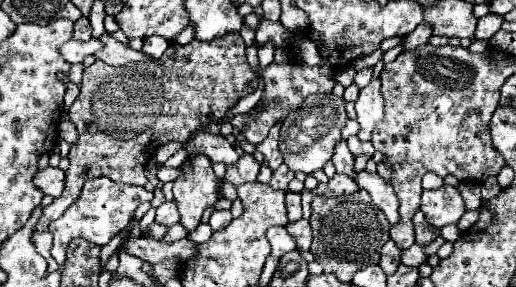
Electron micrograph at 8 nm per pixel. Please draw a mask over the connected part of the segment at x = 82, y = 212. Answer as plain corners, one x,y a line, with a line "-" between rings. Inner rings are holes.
94,178
92,182
86,182
80,198
70,206
70,210
66,210
58,220
54,220
50,224
50,232
54,236
52,256
62,266
66,246
70,244
72,238
84,238
98,246
108,244
120,230
124,230
130,224
130,220
134,218
134,210
140,204
150,202
152,198
154,198
154,194
146,192
142,186
118,184
118,182
112,182
110,178

